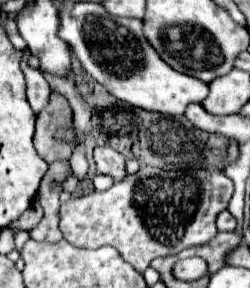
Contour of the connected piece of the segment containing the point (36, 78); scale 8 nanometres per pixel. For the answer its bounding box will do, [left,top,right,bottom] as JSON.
[21,49,51,109]

